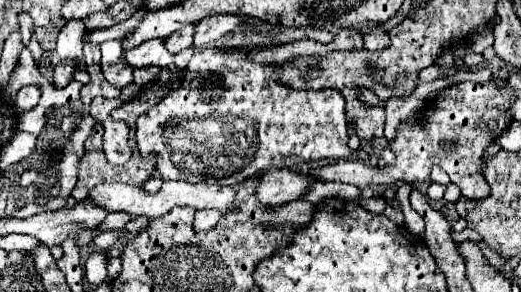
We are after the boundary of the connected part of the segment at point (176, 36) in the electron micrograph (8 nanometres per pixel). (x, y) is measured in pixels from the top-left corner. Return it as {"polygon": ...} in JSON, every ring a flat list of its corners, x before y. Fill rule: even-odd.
{"polygon":[[185,25,185,29,177,31,177,33,171,33,167,37,167,43,165,47,169,49,169,53,179,53,181,49,185,47,191,47,193,45,193,33,195,33,195,25]]}

